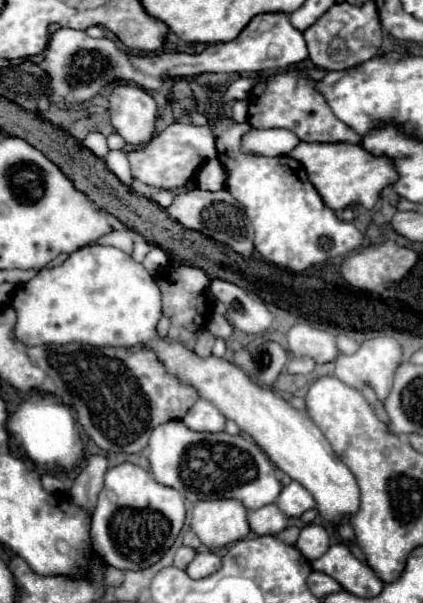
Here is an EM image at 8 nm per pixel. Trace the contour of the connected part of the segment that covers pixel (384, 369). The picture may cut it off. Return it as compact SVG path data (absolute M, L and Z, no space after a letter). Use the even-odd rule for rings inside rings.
M383 336L383 338L373 338L373 340L365 340L359 350L355 354L339 354L335 360L335 376L339 380L343 380L345 384L349 384L351 388L363 388L363 380L375 390L379 400L385 400L391 384L393 384L393 374L397 370L397 366L401 364L403 358L403 350L401 344L395 338Z

